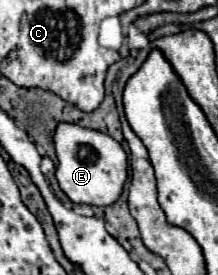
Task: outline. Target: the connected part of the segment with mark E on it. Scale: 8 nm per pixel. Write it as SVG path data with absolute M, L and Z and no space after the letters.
M62 123L54 133L54 147L58 157L56 179L72 203L112 205L120 197L128 177L128 159L118 141L82 125Z

